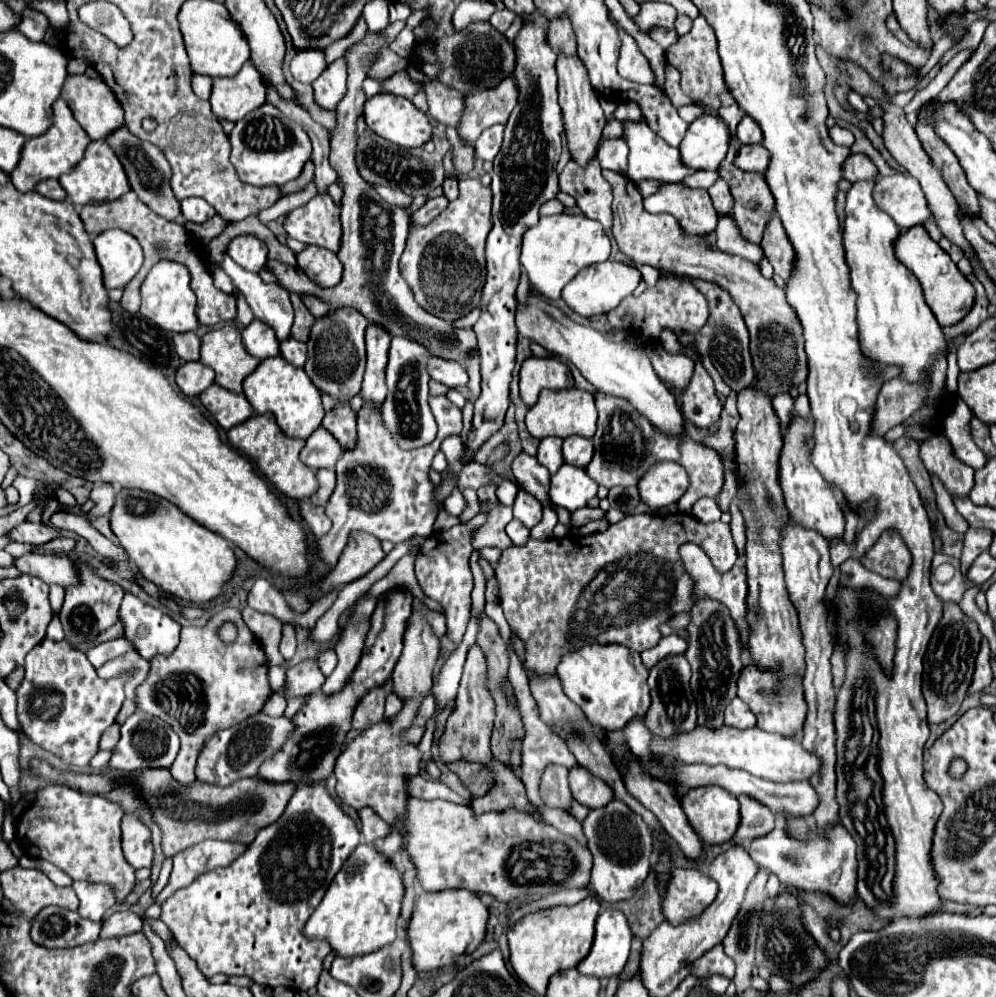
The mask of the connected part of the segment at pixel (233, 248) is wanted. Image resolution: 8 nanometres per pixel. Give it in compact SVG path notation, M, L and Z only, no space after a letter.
M255 236L233 238L227 248L227 254L249 272L259 272L267 264L267 248Z

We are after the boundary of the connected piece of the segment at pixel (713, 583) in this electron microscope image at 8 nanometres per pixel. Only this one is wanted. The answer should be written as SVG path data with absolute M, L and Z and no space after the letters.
M685 542L683 548L679 548L679 554L681 554L683 568L687 570L687 574L693 580L693 600L699 602L703 598L711 598L711 600L727 606L727 610L731 612L731 618L733 618L733 622L739 630L739 642L741 642L743 648L747 648L749 626L747 626L747 572L745 572L745 568L743 566L733 566L729 572L721 574L713 568L705 550L701 546L695 546L693 542Z

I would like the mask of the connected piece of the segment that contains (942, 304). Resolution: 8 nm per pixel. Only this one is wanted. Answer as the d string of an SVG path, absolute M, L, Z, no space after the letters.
M921 224L913 226L911 230L901 232L899 238L895 238L895 254L897 254L897 260L903 266L907 266L919 280L923 294L925 294L925 302L931 308L931 312L935 314L941 328L961 322L971 312L971 308L975 304L975 288L957 270L957 266L951 262L951 258L941 250L941 246L935 240L931 240L931 236L927 234L927 230Z

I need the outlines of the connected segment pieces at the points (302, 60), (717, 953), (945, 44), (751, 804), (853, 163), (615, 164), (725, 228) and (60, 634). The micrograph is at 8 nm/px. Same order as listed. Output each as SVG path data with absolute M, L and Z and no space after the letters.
M299 50L291 62L291 74L301 82L313 82L327 68L325 50Z
M721 944L713 946L707 954L699 956L699 960L695 960L691 964L691 976L711 978L713 974L721 974L721 976L725 976L729 980L735 974L735 962L731 962L731 958L727 958Z
M940 36L935 38L935 44L933 51L928 58L926 64L918 69L917 77L922 79L937 63L940 61L944 53L952 48L955 45L955 42L949 38L949 36Z
M739 796L737 800L741 804L741 822L733 836L733 842L747 846L753 838L761 838L763 834L769 834L773 830L775 816L771 810L767 810L767 806L755 802L749 796Z
M851 154L843 166L843 178L851 184L867 178L877 178L877 174L879 172L867 154Z
M623 136L619 138L605 138L599 146L599 162L601 168L625 174L627 172L627 144L623 142Z
M721 216L719 218L719 224L715 228L715 246L723 252L729 252L729 254L737 254L741 258L747 258L749 262L755 262L755 266L761 264L761 258L763 258L763 250L761 246L755 246L751 242L747 242L731 216Z
M54 615L47 627L46 637L54 641L61 641L64 639L65 632L57 615Z

